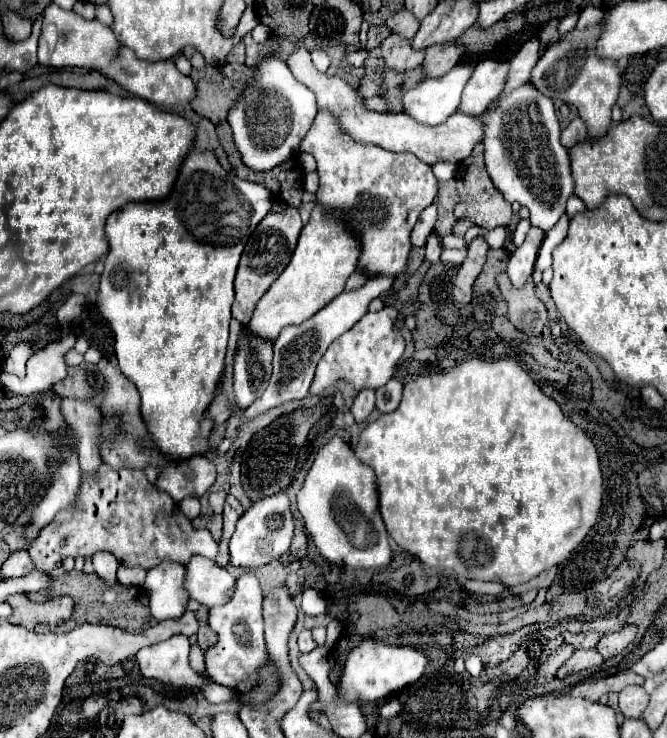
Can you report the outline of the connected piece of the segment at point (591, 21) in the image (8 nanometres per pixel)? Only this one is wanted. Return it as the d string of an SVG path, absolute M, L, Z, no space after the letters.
M588 5L579 13L579 19L575 28L582 30L594 26L601 20L602 15L603 11L601 9Z

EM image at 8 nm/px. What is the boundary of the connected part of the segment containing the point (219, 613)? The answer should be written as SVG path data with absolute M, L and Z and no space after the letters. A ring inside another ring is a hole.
M252 572L242 574L236 580L232 598L224 606L214 606L208 612L208 626L218 632L218 642L214 648L204 652L206 674L228 688L250 690L256 684L256 668L268 662L264 646L264 622L262 622L262 588Z

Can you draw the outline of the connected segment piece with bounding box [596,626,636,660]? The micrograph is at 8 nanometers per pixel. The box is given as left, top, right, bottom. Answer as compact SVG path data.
M624 626L620 632L604 634L596 646L596 650L604 656L604 660L620 654L636 636L636 626Z

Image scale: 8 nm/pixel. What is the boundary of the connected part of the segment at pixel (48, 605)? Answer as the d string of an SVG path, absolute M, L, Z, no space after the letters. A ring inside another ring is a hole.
M12 594L8 596L6 602L14 610L10 616L10 622L24 626L28 630L36 628L36 624L50 624L50 626L64 624L66 620L70 620L74 612L74 600L68 596L60 596L60 598L46 600L42 604L36 604L36 602L30 602L24 594Z

